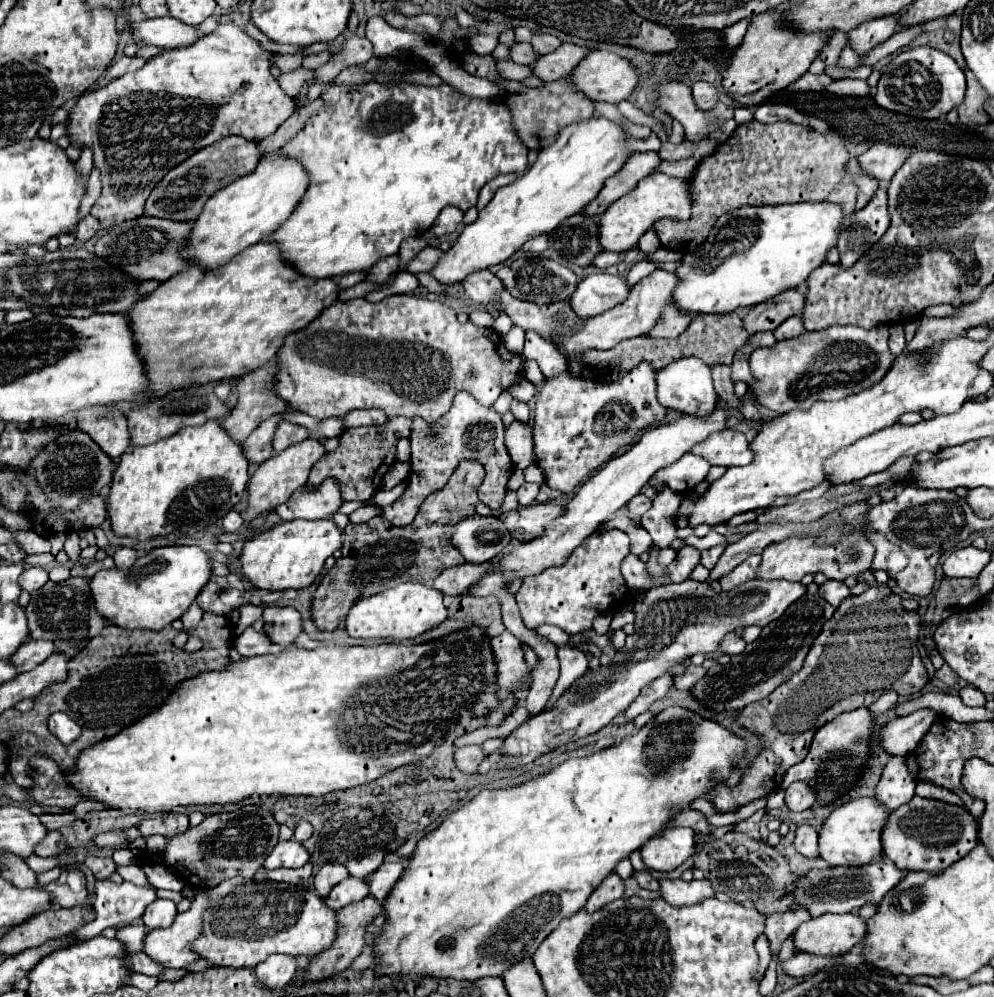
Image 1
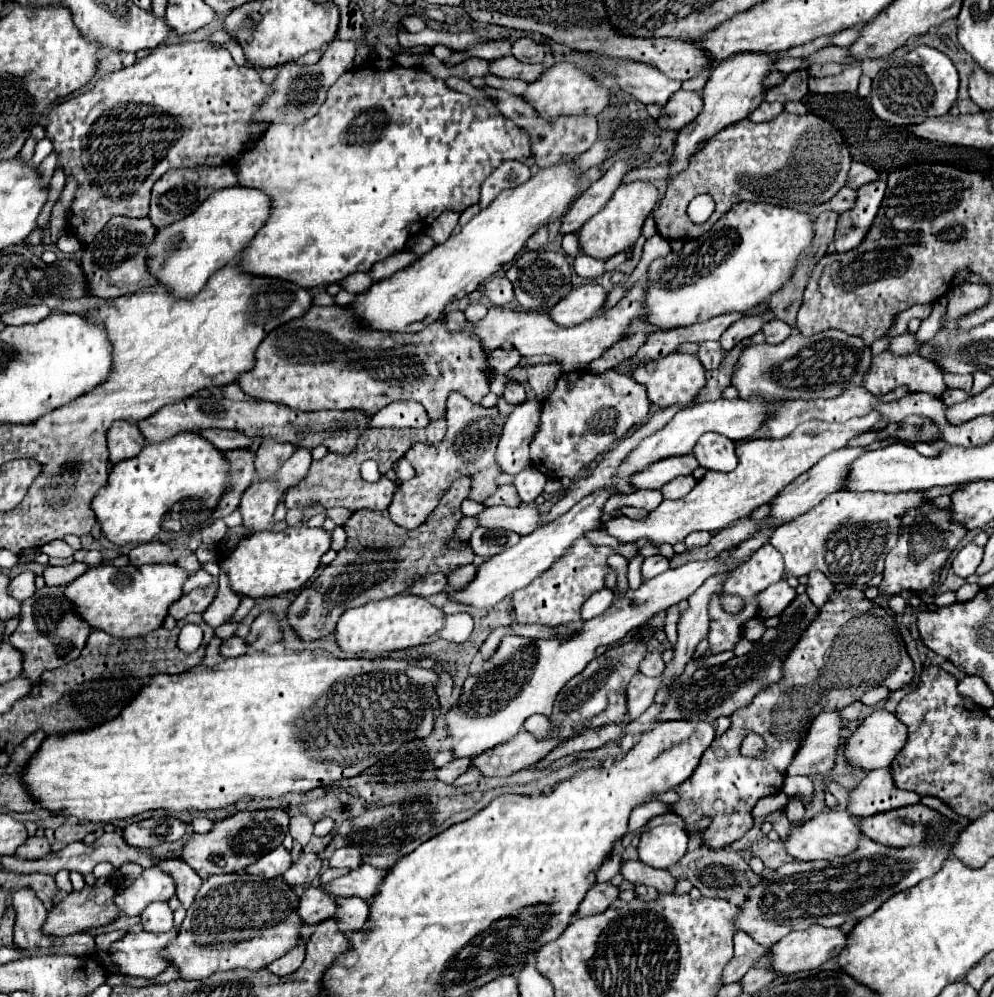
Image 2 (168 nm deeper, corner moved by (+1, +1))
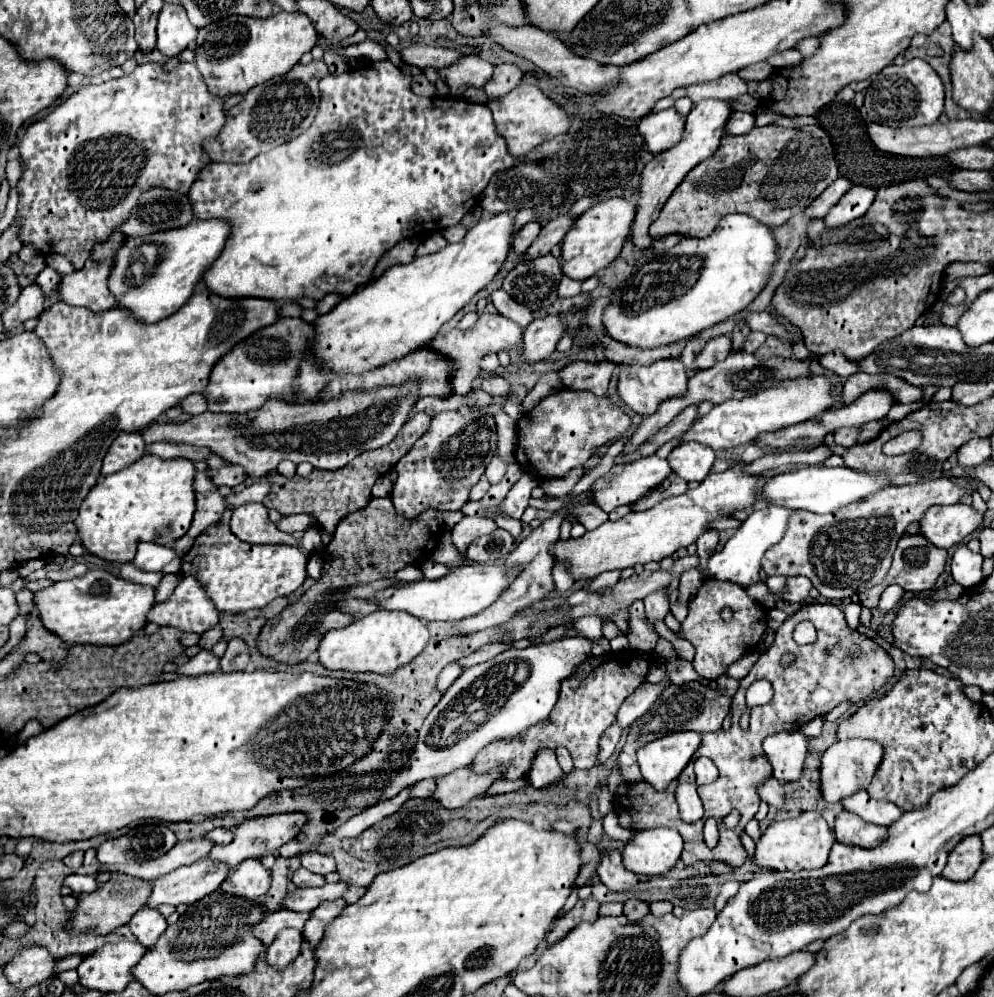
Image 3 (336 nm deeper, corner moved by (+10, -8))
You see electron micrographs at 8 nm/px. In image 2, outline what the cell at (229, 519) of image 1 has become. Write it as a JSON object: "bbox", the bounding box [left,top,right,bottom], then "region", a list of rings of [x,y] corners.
{"bbox":[202,519,228,545],"region":[[[220,519],[220,521],[214,521],[212,525],[208,525],[208,527],[202,529],[202,539],[204,539],[204,543],[214,545],[214,543],[218,543],[218,541],[224,539],[226,531],[228,531],[228,527],[226,527],[224,521]]]}

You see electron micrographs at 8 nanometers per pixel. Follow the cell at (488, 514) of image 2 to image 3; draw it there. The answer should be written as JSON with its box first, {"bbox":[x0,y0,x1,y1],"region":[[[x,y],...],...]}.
{"bbox":[451,516,497,552],"region":[[[475,516],[475,518],[463,518],[451,532],[451,538],[453,538],[453,544],[457,546],[459,552],[465,552],[467,546],[475,540],[475,538],[481,538],[483,534],[491,534],[497,530],[497,524],[495,520],[487,518],[487,516]]]}

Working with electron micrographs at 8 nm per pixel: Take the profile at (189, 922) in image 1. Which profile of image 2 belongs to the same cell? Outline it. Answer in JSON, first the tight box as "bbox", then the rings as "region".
{"bbox":[108,929,176,979],"region":[[[176,929],[168,933],[126,933],[108,949],[116,973],[154,979],[168,967],[168,961],[160,953],[176,937],[176,933]]]}

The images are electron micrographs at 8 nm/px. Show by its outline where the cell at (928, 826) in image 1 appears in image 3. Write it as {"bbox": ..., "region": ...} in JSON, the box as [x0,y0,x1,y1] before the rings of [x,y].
{"bbox":[835,812,887,848],"region":[[[841,812],[835,818],[835,836],[843,844],[875,848],[887,838],[887,826],[869,824],[851,812]]]}

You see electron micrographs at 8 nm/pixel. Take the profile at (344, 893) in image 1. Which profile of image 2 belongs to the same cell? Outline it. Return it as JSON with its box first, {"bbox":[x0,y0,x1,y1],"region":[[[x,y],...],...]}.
{"bbox":[298,887,336,925],"region":[[[308,887],[298,903],[298,917],[304,925],[316,925],[324,919],[332,919],[336,901],[322,887]]]}

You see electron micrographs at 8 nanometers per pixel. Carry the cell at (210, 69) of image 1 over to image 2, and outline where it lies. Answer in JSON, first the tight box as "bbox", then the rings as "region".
{"bbox":[46,41,270,245],"region":[[[200,41],[200,43],[178,43],[178,45],[160,45],[156,47],[148,57],[140,59],[138,63],[124,67],[120,71],[114,71],[106,77],[102,77],[90,91],[80,93],[74,99],[68,99],[60,105],[56,105],[46,119],[46,137],[52,141],[54,151],[58,153],[58,169],[62,169],[66,173],[66,177],[74,177],[78,183],[78,191],[72,199],[70,209],[66,211],[66,233],[74,235],[82,245],[88,245],[94,241],[94,237],[104,229],[104,225],[114,217],[114,215],[124,215],[124,217],[146,217],[148,215],[148,201],[150,201],[150,189],[152,185],[158,181],[158,177],[162,177],[168,169],[178,169],[178,167],[218,167],[226,161],[230,161],[232,157],[236,157],[238,153],[244,151],[242,145],[246,145],[248,139],[248,127],[252,125],[252,115],[260,109],[260,101],[266,97],[266,93],[270,91],[270,85],[264,85],[260,81],[260,73],[256,69],[250,67],[238,67],[234,63],[234,59],[230,57],[230,53],[226,49],[222,49],[220,45],[208,43],[208,41]]]}

